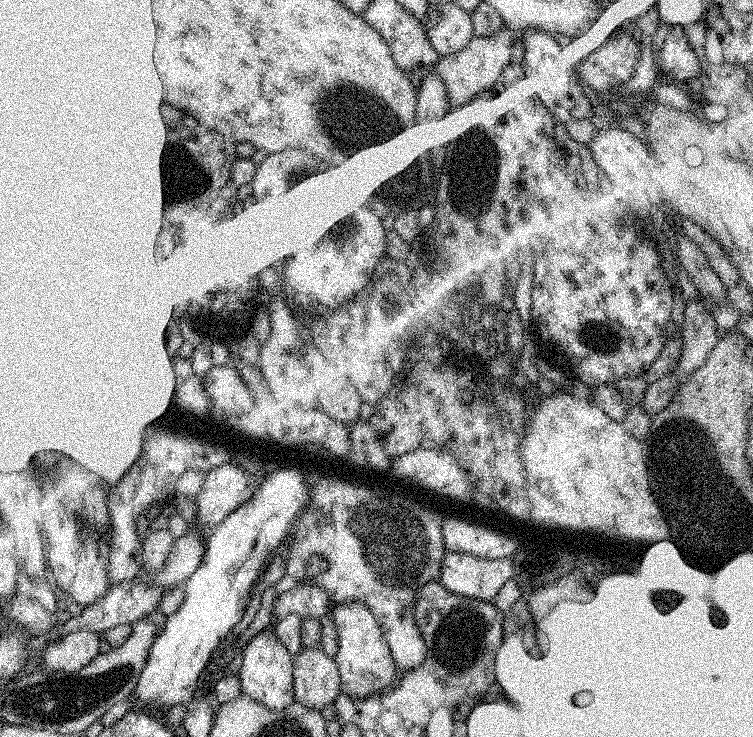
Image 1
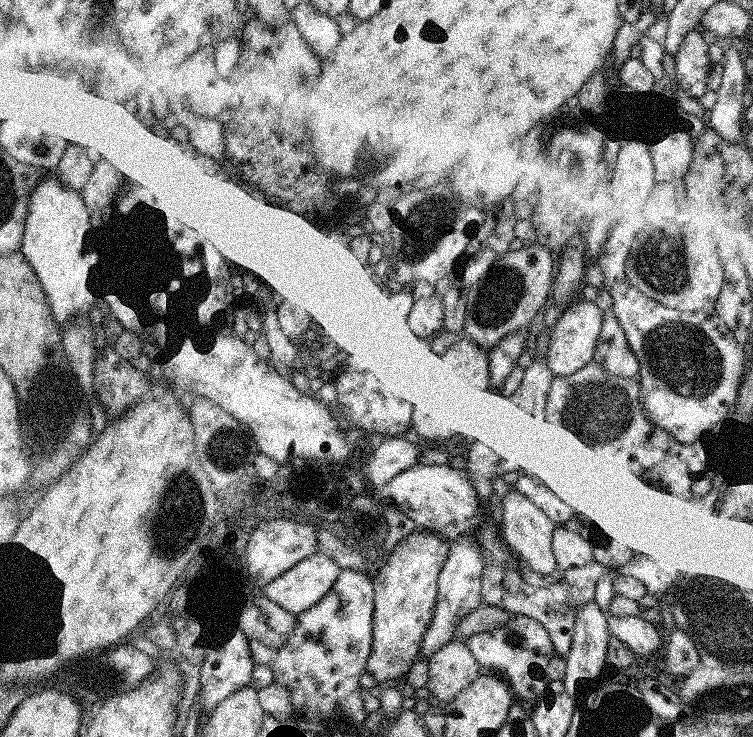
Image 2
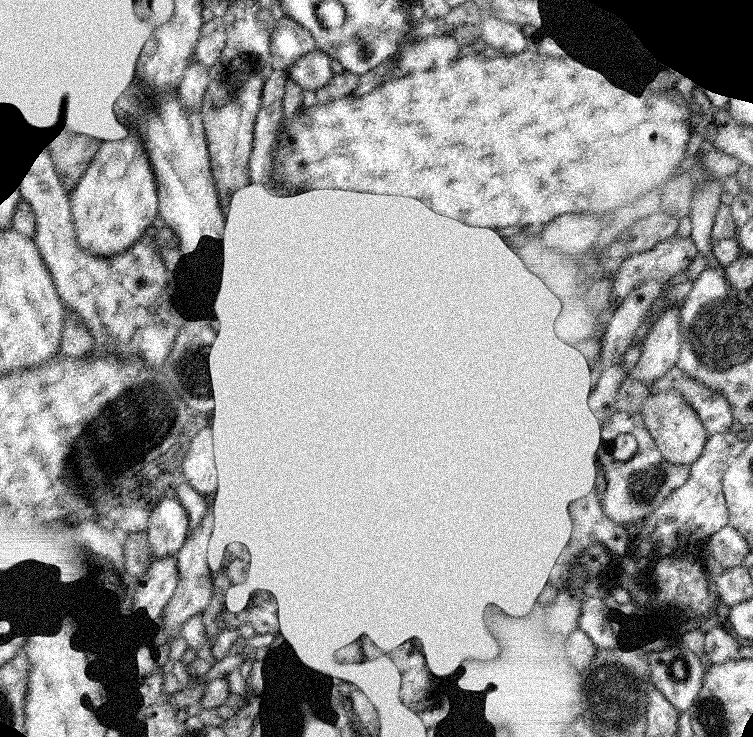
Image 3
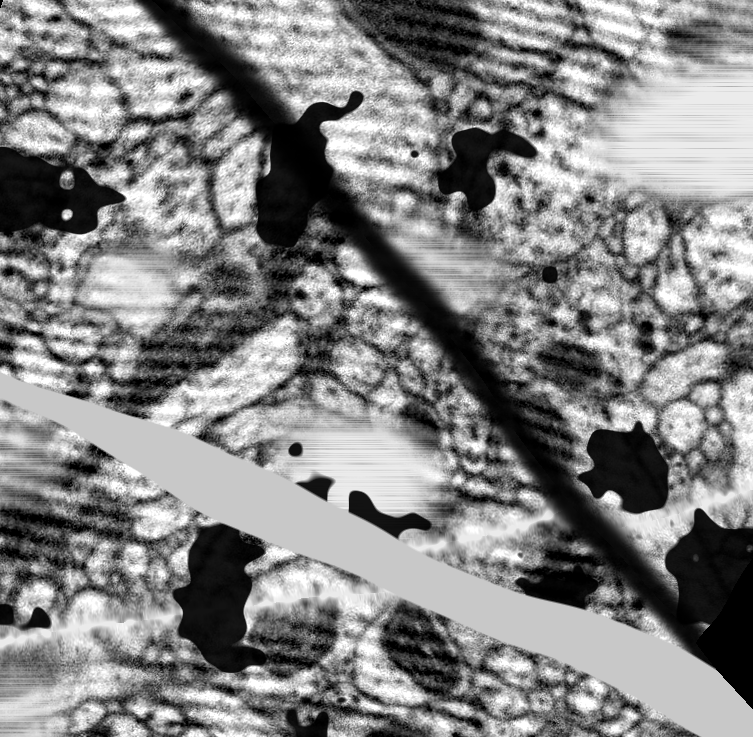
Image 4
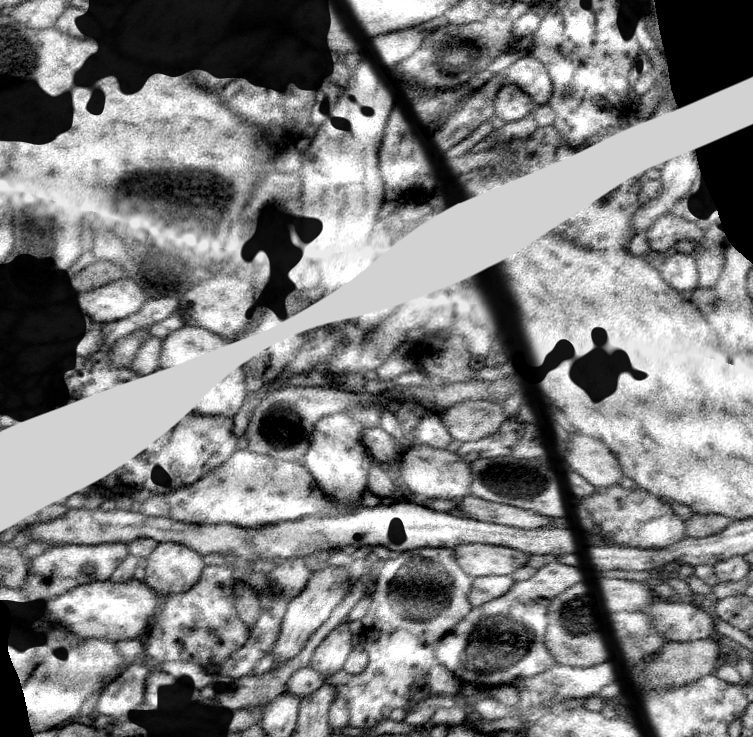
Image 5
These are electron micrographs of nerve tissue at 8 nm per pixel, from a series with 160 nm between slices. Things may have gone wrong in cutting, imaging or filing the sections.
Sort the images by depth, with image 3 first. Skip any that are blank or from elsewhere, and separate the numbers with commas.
3, 5, 2, 4, 1

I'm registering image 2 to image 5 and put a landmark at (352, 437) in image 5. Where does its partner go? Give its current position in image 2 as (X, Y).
(398, 466)

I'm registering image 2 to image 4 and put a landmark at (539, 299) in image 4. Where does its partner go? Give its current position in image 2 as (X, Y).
(268, 178)

